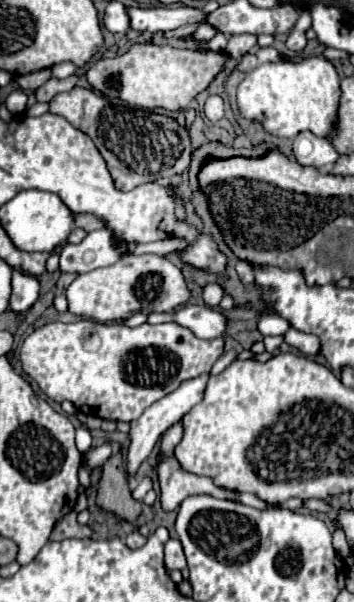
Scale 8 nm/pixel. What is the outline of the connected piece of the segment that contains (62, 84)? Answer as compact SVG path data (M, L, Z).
M68 77L68 79L48 79L42 87L36 89L36 101L44 101L48 103L56 93L62 93L62 91L70 91L76 83L76 77Z

